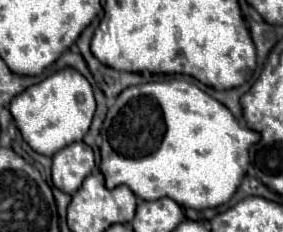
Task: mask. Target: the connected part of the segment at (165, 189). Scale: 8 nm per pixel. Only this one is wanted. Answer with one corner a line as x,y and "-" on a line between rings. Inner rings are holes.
170,77
126,87
118,95
102,125
100,171
106,179
108,189
128,185
140,199
146,201
170,197
180,203
180,207
218,207
222,203
228,203
236,193
250,165
250,145
258,141
260,135
252,129
240,127
228,107
224,107
220,101
216,101
184,77

